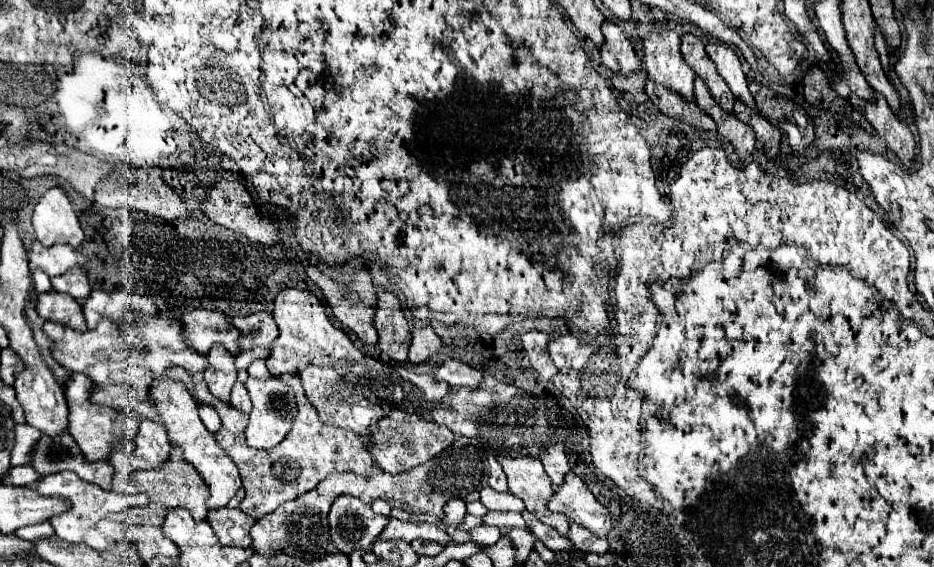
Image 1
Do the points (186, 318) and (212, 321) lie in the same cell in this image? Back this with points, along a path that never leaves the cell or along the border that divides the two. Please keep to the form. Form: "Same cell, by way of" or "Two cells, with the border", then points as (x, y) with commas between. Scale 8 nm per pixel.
Same cell, by way of (199, 317)

